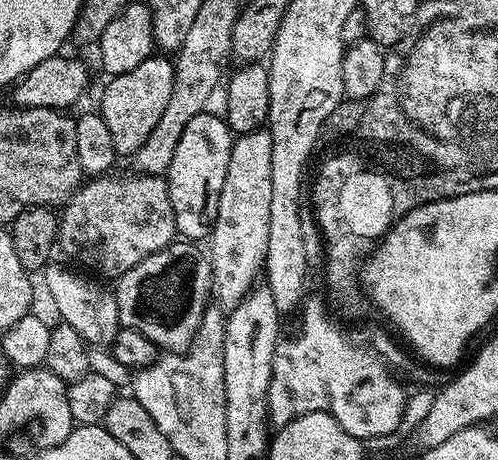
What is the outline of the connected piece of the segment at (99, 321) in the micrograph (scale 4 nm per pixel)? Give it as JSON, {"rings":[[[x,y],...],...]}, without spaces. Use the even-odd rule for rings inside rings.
{"rings":[[[49,263],[44,266],[42,276],[44,276],[44,289],[48,292],[48,297],[52,300],[54,308],[60,312],[59,320],[65,325],[74,327],[78,335],[92,347],[111,346],[114,335],[122,328],[118,319],[118,303],[116,294],[111,288],[103,289],[95,280],[73,271],[67,264],[56,265]],[[84,276],[84,277],[79,277]],[[92,280],[92,281],[87,281]]]}

